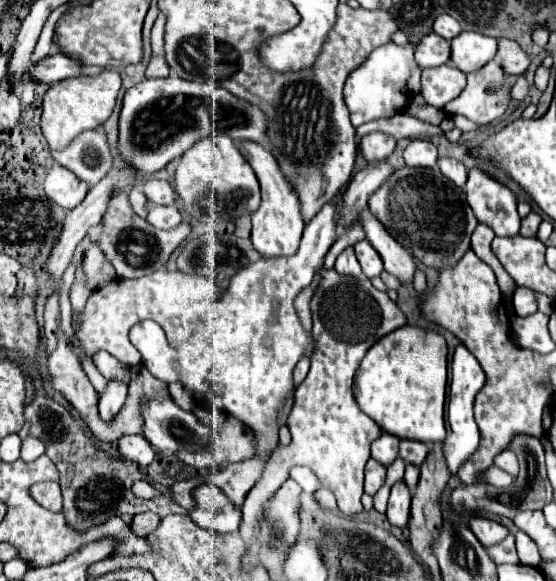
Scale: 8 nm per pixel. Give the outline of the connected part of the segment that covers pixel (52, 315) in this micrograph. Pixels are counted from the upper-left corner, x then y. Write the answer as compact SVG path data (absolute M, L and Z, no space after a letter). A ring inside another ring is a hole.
M53 292L45 304L45 336L47 336L47 352L55 348L55 328L59 318L59 292Z

